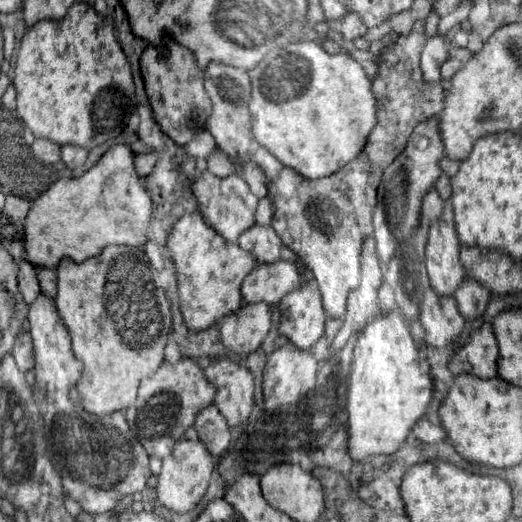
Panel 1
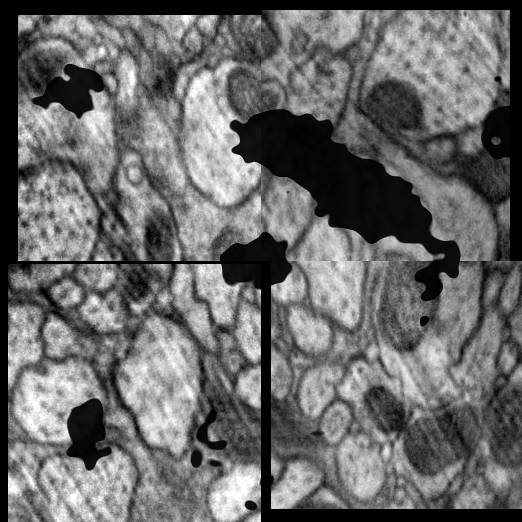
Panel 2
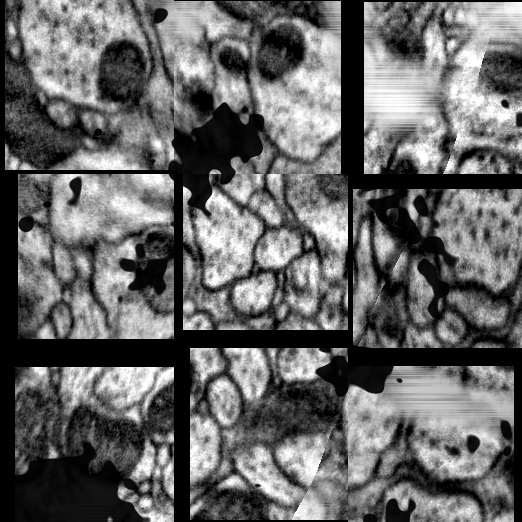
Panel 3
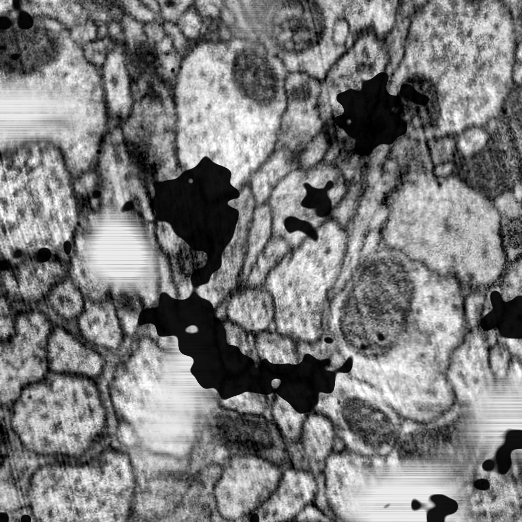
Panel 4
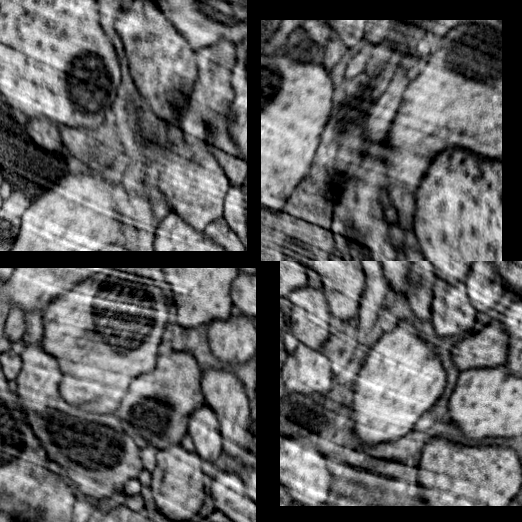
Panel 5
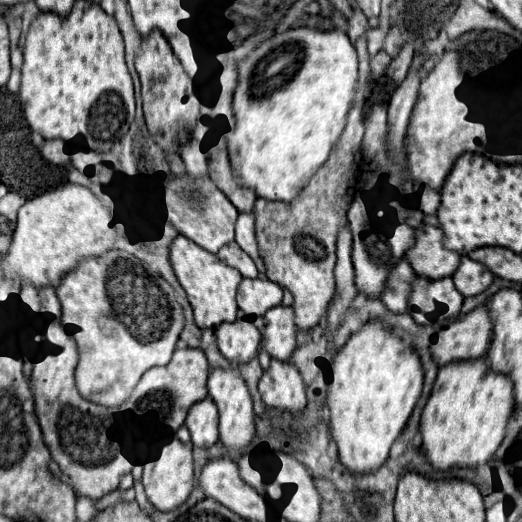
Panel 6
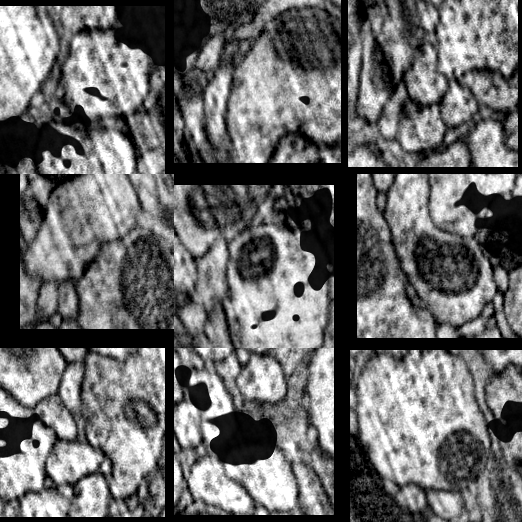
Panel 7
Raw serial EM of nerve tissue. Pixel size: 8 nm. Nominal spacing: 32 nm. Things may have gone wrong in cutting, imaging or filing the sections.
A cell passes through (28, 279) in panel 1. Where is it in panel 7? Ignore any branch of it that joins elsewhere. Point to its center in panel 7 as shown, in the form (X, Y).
(45, 305)

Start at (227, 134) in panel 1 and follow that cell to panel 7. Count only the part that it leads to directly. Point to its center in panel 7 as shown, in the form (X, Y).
(211, 269)

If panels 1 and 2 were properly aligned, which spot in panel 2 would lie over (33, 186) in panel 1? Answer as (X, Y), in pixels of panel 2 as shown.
(489, 183)

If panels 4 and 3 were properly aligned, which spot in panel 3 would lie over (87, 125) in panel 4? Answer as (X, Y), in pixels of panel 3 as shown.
(456, 104)

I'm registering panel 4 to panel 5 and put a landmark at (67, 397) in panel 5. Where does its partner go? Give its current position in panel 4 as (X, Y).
(447, 403)

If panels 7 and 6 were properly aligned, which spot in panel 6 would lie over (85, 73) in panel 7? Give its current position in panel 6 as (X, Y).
(443, 417)

